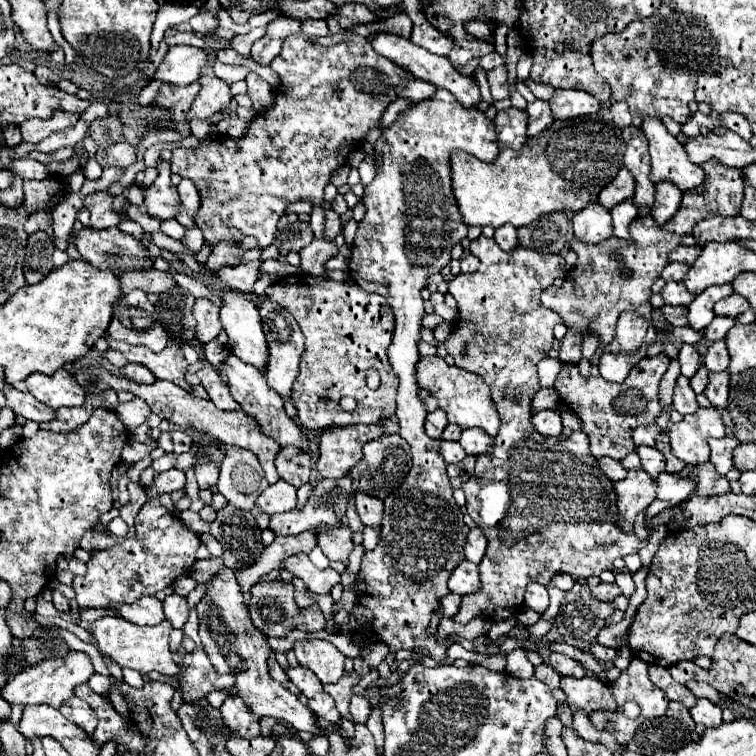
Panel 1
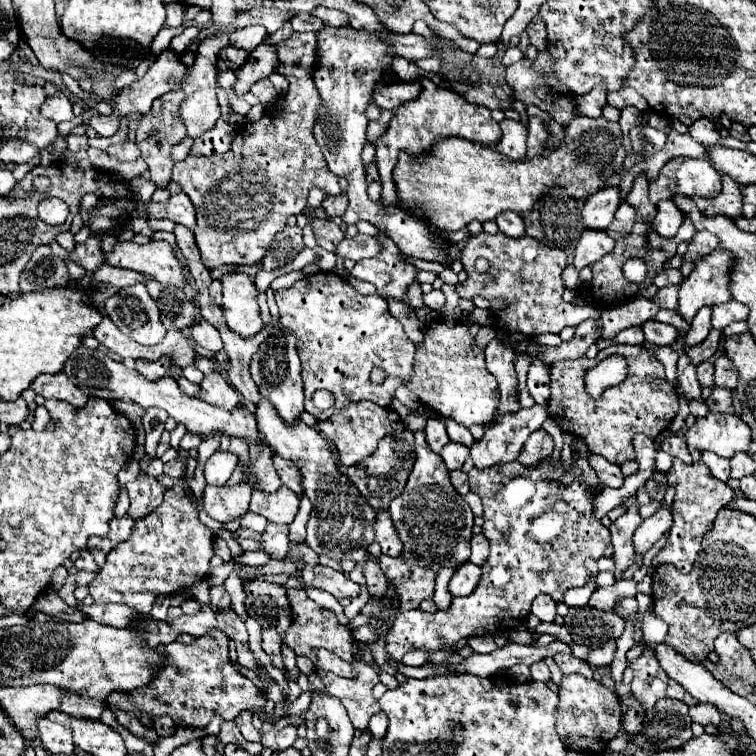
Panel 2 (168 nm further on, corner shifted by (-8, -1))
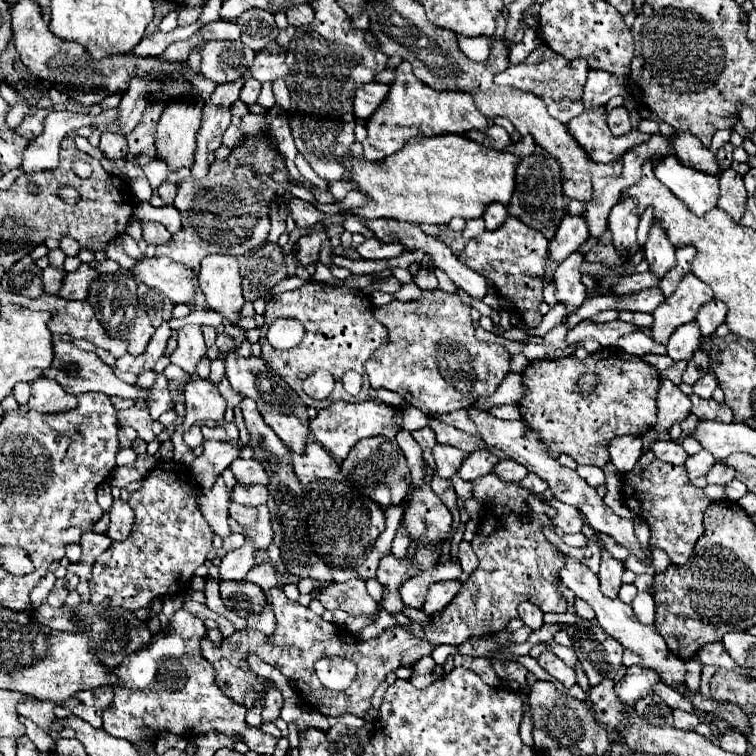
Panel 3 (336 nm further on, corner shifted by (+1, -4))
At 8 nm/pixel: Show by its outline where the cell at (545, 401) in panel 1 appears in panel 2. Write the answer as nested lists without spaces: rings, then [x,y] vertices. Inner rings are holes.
[[[538,403],[532,405],[530,409],[520,409],[518,413],[506,413],[498,422],[486,427],[484,437],[470,447],[470,455],[474,459],[474,465],[478,469],[484,469],[484,467],[500,465],[500,463],[506,463],[506,461],[516,461],[524,441],[530,437],[532,431],[540,429],[542,423],[548,417],[550,417],[548,415],[548,405],[538,405]]]

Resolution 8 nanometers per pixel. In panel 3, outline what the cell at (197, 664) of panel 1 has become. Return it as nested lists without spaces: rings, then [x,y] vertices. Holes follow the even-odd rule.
[[[181,608],[169,620],[167,630],[157,632],[153,640],[143,646],[143,650],[129,654],[113,670],[113,674],[123,684],[113,684],[115,700],[103,712],[103,730],[115,738],[133,742],[139,752],[149,752],[153,748],[155,734],[171,732],[175,736],[191,740],[199,734],[217,730],[229,738],[241,736],[249,750],[257,754],[273,754],[277,738],[257,728],[249,728],[245,722],[248,709],[239,706],[237,702],[231,702],[231,698],[227,698],[219,686],[215,686],[215,670],[199,650],[203,636],[203,622]]]

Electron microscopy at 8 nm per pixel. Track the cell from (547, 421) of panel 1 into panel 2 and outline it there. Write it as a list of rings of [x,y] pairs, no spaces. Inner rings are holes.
[[[538,429],[538,431],[534,431],[534,433],[528,437],[528,441],[524,443],[518,461],[524,463],[526,467],[534,467],[540,459],[552,455],[552,451],[554,451],[552,435],[548,435],[544,429]]]

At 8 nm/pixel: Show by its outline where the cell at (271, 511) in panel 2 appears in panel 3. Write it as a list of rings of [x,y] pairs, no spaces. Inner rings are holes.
[[[231,502],[229,516],[243,526],[243,534],[253,542],[255,550],[267,550],[267,546],[273,540],[271,516],[267,506],[251,508],[251,506],[239,506],[237,502]]]

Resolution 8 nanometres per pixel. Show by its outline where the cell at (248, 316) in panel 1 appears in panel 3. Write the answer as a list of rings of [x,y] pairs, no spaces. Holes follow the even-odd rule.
[[[221,254],[207,256],[201,260],[197,278],[211,310],[219,312],[229,322],[237,322],[239,310],[245,304],[245,298],[241,294],[241,274],[237,258]]]

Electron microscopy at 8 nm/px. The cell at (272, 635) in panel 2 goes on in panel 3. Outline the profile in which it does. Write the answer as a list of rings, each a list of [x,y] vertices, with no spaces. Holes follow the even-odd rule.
[[[267,604],[259,614],[253,614],[247,618],[249,628],[261,630],[265,634],[271,634],[271,630],[275,630],[275,616],[273,616],[273,608],[271,604]]]

